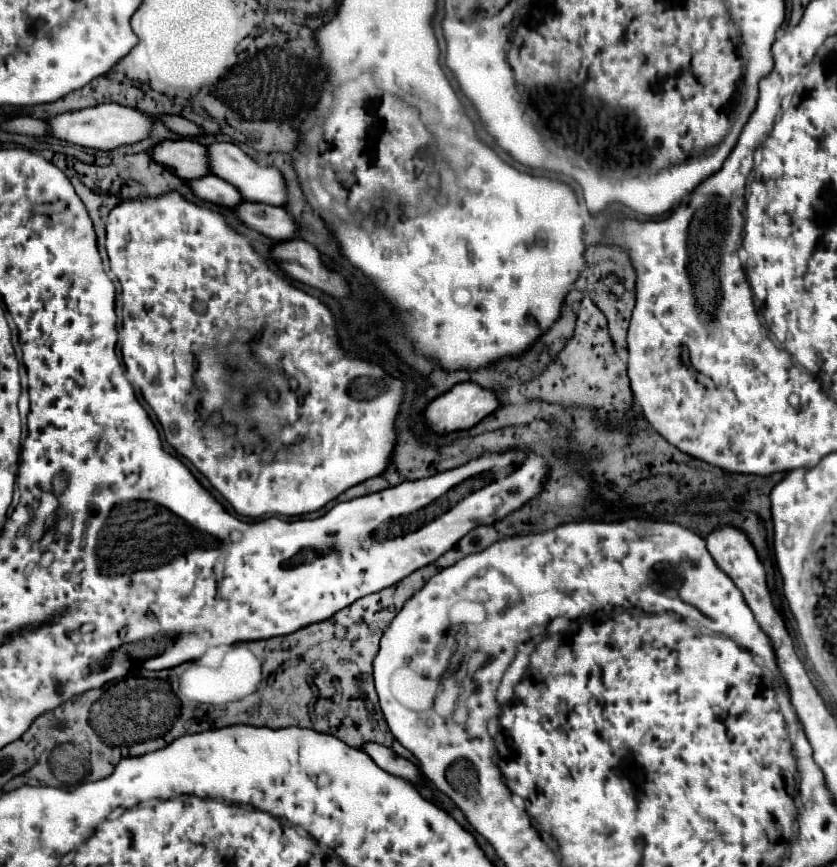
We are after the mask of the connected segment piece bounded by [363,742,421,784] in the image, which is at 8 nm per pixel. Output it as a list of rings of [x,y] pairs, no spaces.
[[[365,742],[363,744],[363,750],[369,754],[369,758],[379,764],[379,768],[391,772],[393,776],[399,776],[399,778],[405,778],[409,782],[419,782],[421,780],[421,774],[419,770],[405,758],[393,754],[391,748],[385,748],[381,744],[375,744],[375,742]]]

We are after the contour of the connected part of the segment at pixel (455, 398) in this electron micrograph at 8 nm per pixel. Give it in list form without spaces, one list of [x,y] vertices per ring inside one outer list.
[[[475,382],[453,386],[427,408],[427,424],[437,432],[453,432],[475,426],[501,406],[493,390],[483,390]]]

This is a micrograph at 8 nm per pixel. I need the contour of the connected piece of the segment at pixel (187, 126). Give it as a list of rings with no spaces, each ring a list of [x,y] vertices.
[[[163,116],[163,122],[177,134],[185,136],[185,138],[193,138],[193,136],[201,136],[203,134],[203,128],[199,128],[197,124],[193,124],[191,120],[187,118],[181,118],[181,116]]]

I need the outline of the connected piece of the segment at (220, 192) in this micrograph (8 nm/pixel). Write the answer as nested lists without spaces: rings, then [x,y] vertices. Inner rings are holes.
[[[211,176],[211,178],[199,178],[199,182],[189,182],[189,186],[193,188],[193,192],[213,204],[219,206],[239,206],[245,202],[245,198],[241,196],[239,190],[235,190],[233,184],[221,180],[219,176]]]

